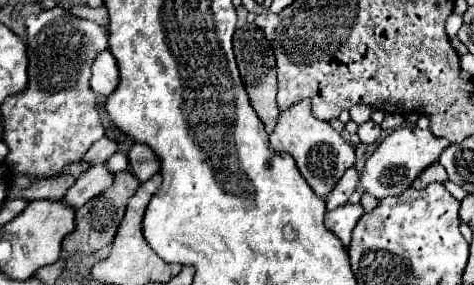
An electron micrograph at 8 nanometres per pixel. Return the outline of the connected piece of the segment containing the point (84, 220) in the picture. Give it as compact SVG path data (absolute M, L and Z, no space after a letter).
M130 171L116 173L114 185L104 195L96 197L92 201L92 205L84 205L84 207L76 209L76 229L64 239L64 251L70 253L70 255L72 253L94 253L94 251L110 245L116 231L118 231L118 225L120 225L120 221L124 217L126 203L130 199L130 195L136 193L138 187L140 187L140 181Z

